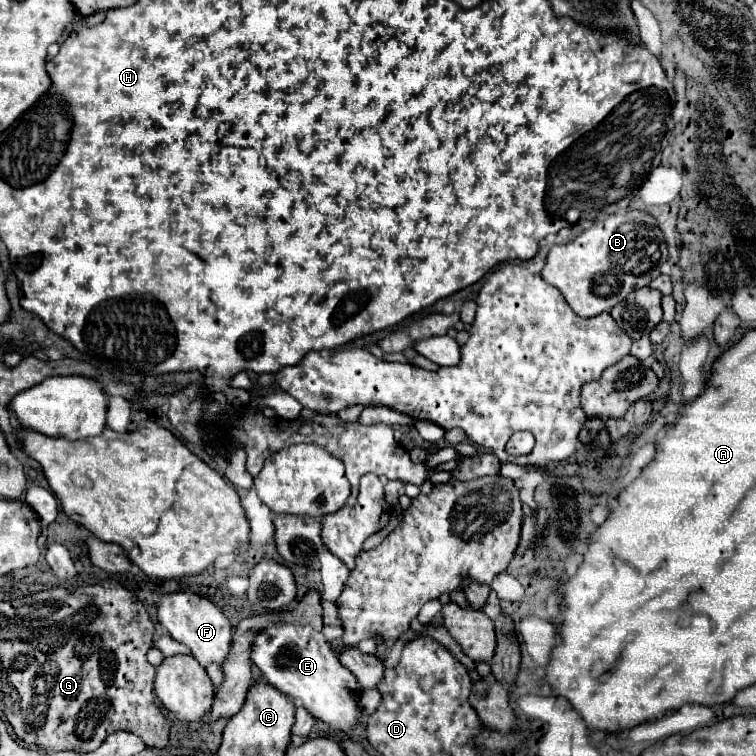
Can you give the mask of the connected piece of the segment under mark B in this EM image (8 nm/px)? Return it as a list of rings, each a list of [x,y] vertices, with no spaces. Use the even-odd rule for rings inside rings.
[[[628,211],[592,225],[568,245],[554,245],[540,275],[562,291],[568,305],[580,317],[594,317],[624,301],[630,291],[646,287],[656,279],[666,259],[666,241],[654,217],[642,211]]]

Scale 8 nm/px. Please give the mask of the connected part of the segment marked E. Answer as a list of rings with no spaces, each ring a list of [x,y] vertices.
[[[292,625],[266,627],[254,639],[252,661],[270,685],[308,709],[314,719],[346,735],[358,729],[360,685],[356,683],[354,673],[340,663],[338,655],[332,651],[322,633]]]

